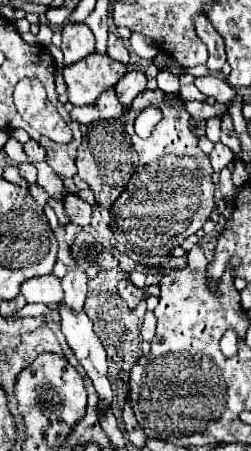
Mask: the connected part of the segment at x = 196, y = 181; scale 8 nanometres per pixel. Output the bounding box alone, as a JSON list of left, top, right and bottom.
[109,90,215,264]

